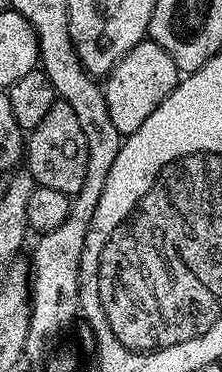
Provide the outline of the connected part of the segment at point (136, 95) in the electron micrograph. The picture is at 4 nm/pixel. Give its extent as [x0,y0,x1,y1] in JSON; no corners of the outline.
[104,41,176,136]

